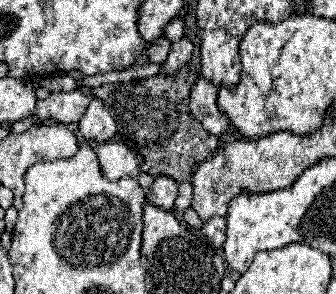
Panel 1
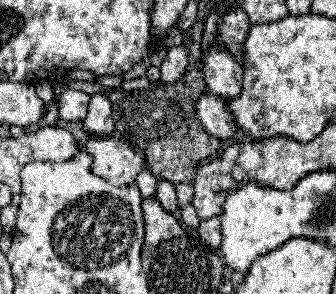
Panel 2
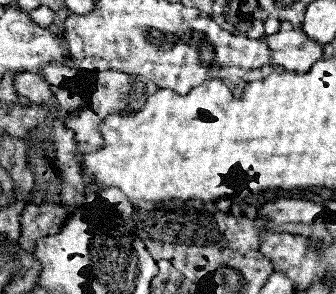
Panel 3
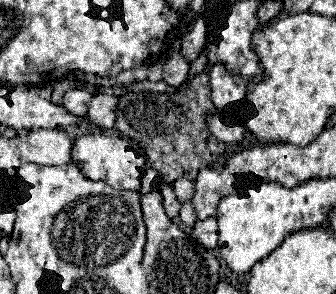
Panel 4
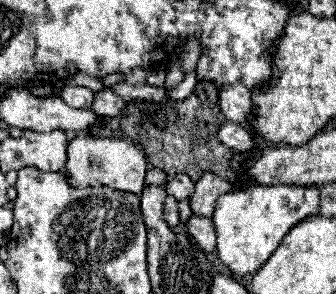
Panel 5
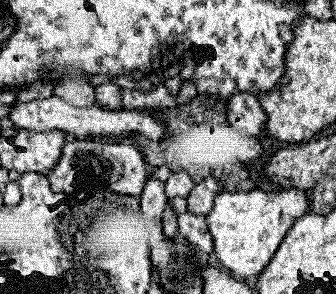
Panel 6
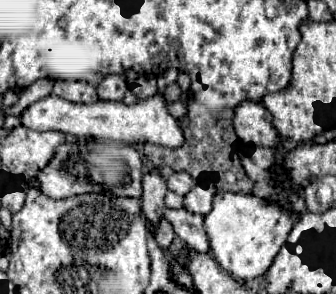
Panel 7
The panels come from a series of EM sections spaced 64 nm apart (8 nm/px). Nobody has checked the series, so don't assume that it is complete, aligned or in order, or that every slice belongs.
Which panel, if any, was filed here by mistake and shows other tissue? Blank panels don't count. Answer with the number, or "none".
3

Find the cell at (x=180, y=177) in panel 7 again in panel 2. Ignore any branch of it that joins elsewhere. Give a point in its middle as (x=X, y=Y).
(x=185, y=191)

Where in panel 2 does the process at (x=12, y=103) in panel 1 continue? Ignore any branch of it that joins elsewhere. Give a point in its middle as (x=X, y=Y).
(x=4, y=103)

